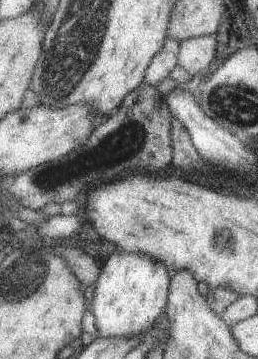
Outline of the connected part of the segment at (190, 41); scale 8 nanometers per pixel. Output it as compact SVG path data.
M216 33L181 40L177 50L177 66L181 66L192 77L196 72L206 69L208 64L214 60L215 50Z

